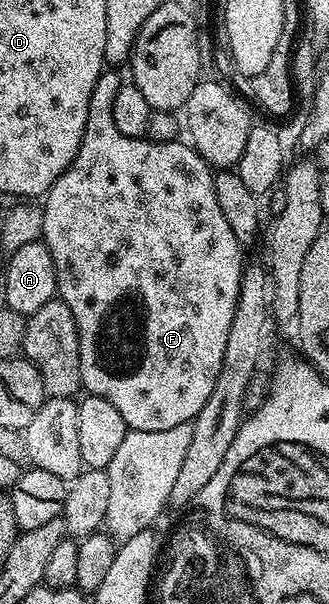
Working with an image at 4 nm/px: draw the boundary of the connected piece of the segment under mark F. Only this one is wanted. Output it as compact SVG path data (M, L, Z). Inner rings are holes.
M106 70L95 81L95 89L91 89L91 101L87 105L87 125L83 129L79 153L75 153L69 168L43 196L41 239L51 253L51 261L55 261L57 295L67 305L67 309L71 309L71 317L75 317L75 329L79 333L79 373L82 388L90 395L98 395L111 401L111 405L119 409L123 421L131 431L175 429L175 425L192 424L199 409L207 405L211 389L215 389L215 377L219 377L219 369L223 365L223 348L227 346L227 332L231 329L231 317L235 315L235 301L239 297L243 245L235 237L231 225L227 225L223 209L219 209L213 184L214 172L198 151L194 151L185 141L150 143L145 137L123 137L123 133L115 129L111 105L115 101L115 93L123 85L123 79L113 71L116 70Z

